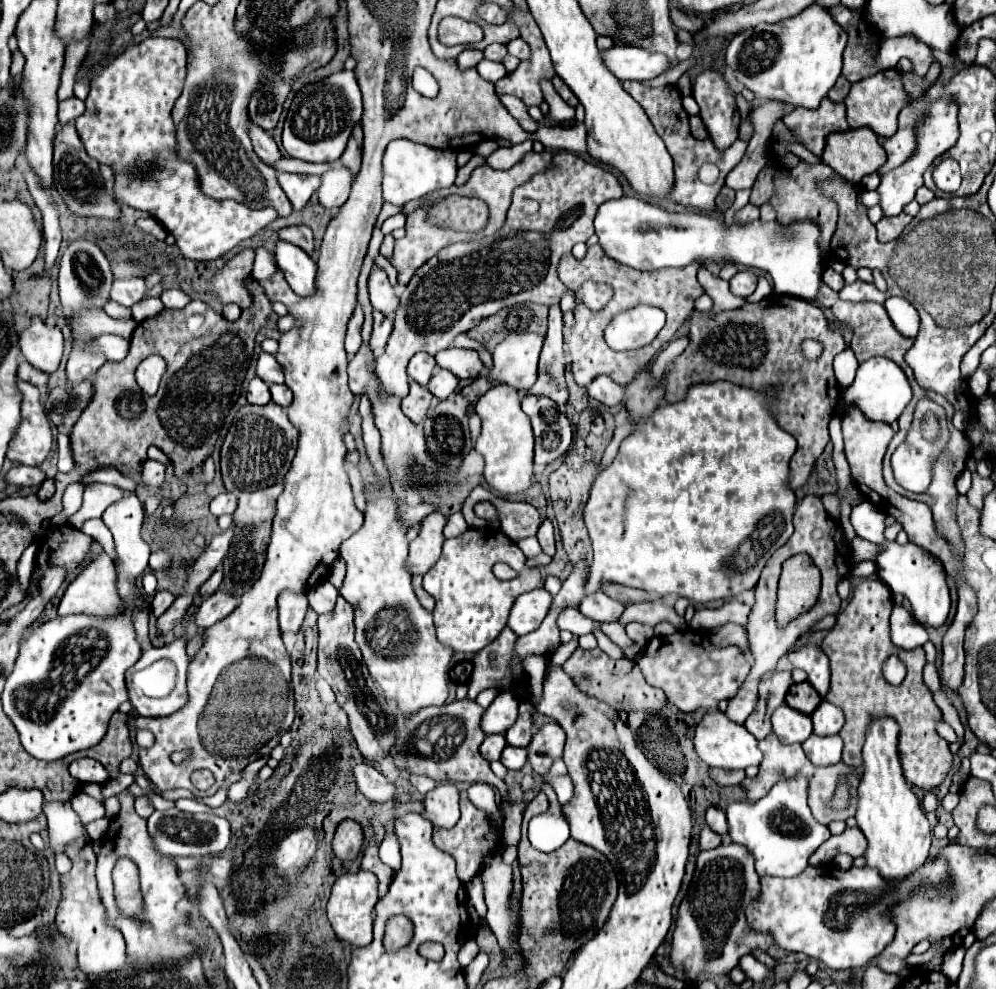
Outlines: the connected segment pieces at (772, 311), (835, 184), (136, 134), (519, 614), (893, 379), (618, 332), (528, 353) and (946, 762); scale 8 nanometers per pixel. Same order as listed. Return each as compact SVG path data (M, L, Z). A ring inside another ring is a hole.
M770 294L762 302L744 304L742 308L724 310L714 316L694 310L688 338L690 344L664 376L664 400L678 402L692 384L712 380L728 380L756 390L776 388L778 400L772 408L774 416L798 442L798 450L790 460L790 488L798 490L808 480L816 458L830 442L828 422L840 398L832 360L846 348L842 334L828 326L824 312L816 304L784 294ZM808 338L820 342L824 348L816 360L808 360L802 354L802 342Z
M828 180L822 184L822 190L834 198L840 206L840 218L838 218L838 228L832 236L832 254L836 254L836 258L844 260L846 264L854 266L854 268L860 268L860 266L866 266L866 268L878 268L886 282L888 282L888 294L890 296L902 296L904 290L898 288L898 284L892 280L890 272L888 272L888 262L892 258L894 248L890 248L888 244L892 242L882 243L876 236L876 226L868 220L866 216L866 208L860 204L860 188L856 188L854 184L842 184L838 180Z
M146 38L140 44L130 44L122 54L112 58L92 78L90 94L86 98L86 112L76 118L76 130L88 156L112 168L116 202L148 212L176 238L176 246L186 258L206 262L224 256L242 240L252 238L258 230L276 220L278 214L270 208L250 210L240 202L212 200L210 196L200 192L196 166L178 154L180 148L176 140L176 126L170 116L174 102L182 94L184 80L186 80L186 50L182 42L168 38Z
M536 588L532 592L520 594L510 610L508 626L518 634L528 634L536 630L542 622L542 618L548 614L552 604L552 596L544 588Z
M874 356L870 360L862 362L858 366L856 380L846 388L846 394L844 394L846 404L858 406L874 422L886 422L886 424L896 422L910 400L912 400L912 388L906 380L906 374L902 372L900 366L896 366L896 362L892 362L884 356Z
M638 304L626 312L620 312L606 326L604 336L614 350L632 350L650 344L662 330L666 314L660 308Z
M508 334L492 352L494 366L490 370L490 378L516 390L528 390L536 382L540 350L542 338L538 334Z
M864 578L862 582L858 582L854 586L852 598L848 602L848 606L838 614L838 620L834 624L834 628L826 634L824 642L822 642L822 650L824 654L830 658L830 672L832 672L832 680L830 680L830 690L826 694L826 700L840 706L846 714L846 724L840 730L840 738L844 740L844 752L842 752L842 762L848 766L862 766L862 744L864 744L864 736L866 730L870 726L870 722L878 720L878 718L892 718L898 722L900 726L900 734L898 734L898 754L900 754L900 764L902 764L902 772L908 784L918 786L922 790L934 790L936 786L940 786L952 766L952 752L948 748L948 742L936 732L936 722L940 720L942 712L940 708L934 704L932 700L932 692L928 690L928 686L922 680L922 668L926 664L924 658L924 650L916 648L914 652L900 652L896 650L896 654L900 654L900 660L906 666L906 678L902 680L900 686L892 686L886 682L884 674L882 674L882 666L888 660L888 656L892 654L892 642L890 642L890 624L888 624L888 616L892 612L892 592L890 588L878 580L878 578Z

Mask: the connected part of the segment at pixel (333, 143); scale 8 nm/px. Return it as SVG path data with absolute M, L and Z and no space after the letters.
M342 70L320 82L304 86L288 110L282 144L290 158L304 162L334 162L342 156L352 126L362 118L362 96L354 70Z

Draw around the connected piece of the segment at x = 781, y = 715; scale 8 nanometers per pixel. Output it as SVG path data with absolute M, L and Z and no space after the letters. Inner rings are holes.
M782 704L772 714L772 726L774 734L782 744L802 744L812 734L812 720L810 716Z

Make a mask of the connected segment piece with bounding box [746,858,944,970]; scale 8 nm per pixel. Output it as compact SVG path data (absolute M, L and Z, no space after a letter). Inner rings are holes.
M930 858L922 870L916 870L916 874L904 882L904 886L888 886L876 870L840 870L836 864L824 864L820 868L808 866L794 878L764 876L760 880L762 894L746 910L746 916L748 924L760 932L770 932L776 944L788 952L802 952L832 970L860 968L880 954L894 938L896 926L892 926L890 918L884 918L884 910L908 898L924 878L940 878L940 872L944 874L944 864L932 862Z

